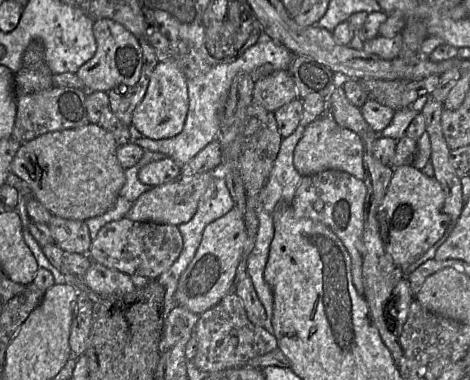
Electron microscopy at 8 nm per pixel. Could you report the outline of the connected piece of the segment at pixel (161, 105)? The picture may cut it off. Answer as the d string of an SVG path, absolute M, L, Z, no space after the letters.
M159 61L154 68L146 94L135 108L132 125L144 137L166 139L178 135L185 124L189 110L187 78L178 66L170 61Z

